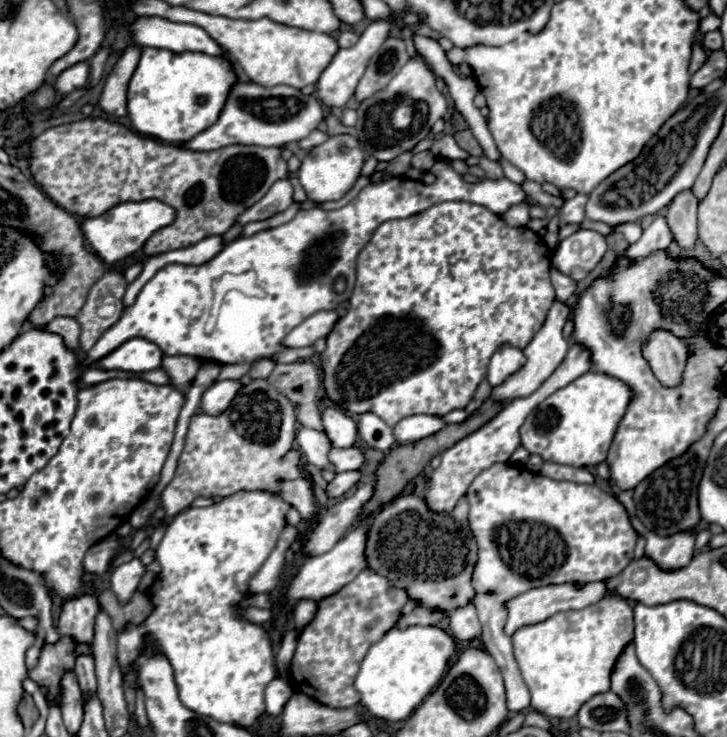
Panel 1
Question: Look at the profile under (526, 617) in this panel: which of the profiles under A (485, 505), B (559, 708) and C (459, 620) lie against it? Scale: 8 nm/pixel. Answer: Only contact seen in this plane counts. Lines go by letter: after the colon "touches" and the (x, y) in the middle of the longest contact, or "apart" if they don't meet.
A: touches (521, 593)
B: touches (556, 613)
C: apart

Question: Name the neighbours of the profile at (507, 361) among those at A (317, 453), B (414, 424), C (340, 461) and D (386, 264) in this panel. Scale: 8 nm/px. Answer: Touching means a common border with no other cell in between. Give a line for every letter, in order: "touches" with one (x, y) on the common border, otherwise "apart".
A: apart
B: apart
C: apart
D: touches (496, 350)

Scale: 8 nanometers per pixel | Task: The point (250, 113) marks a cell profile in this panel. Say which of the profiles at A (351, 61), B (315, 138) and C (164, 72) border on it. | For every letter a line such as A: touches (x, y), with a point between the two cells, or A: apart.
A: touches (320, 102)
B: touches (308, 134)
C: touches (218, 116)

